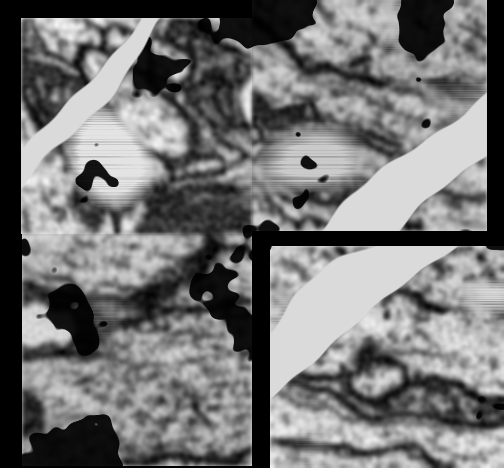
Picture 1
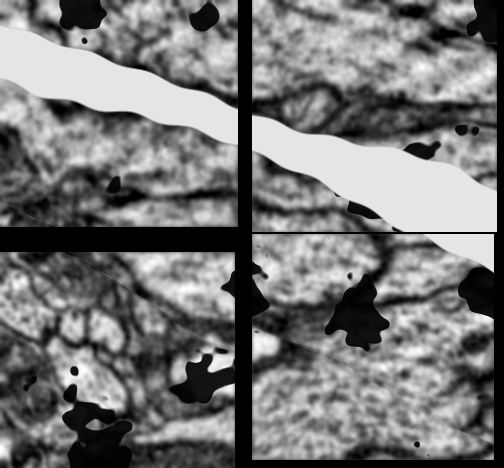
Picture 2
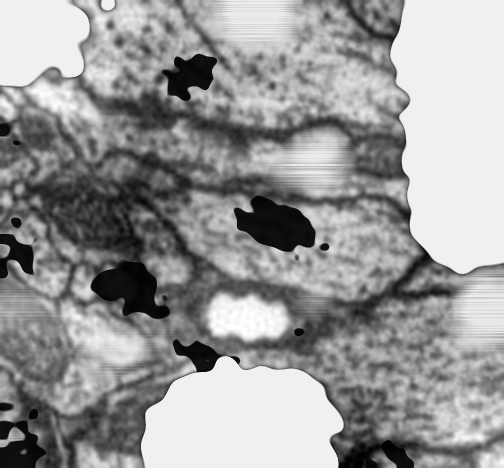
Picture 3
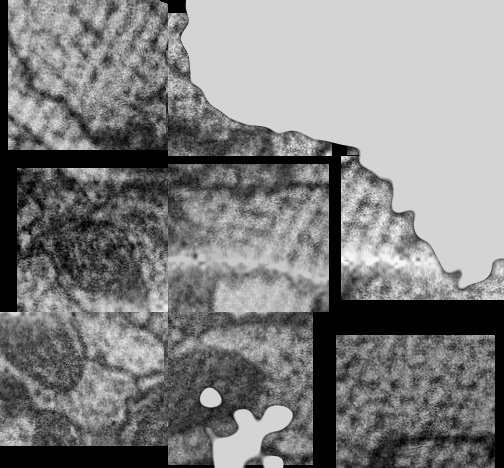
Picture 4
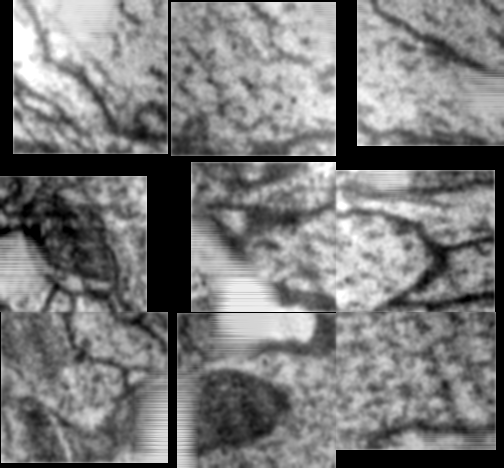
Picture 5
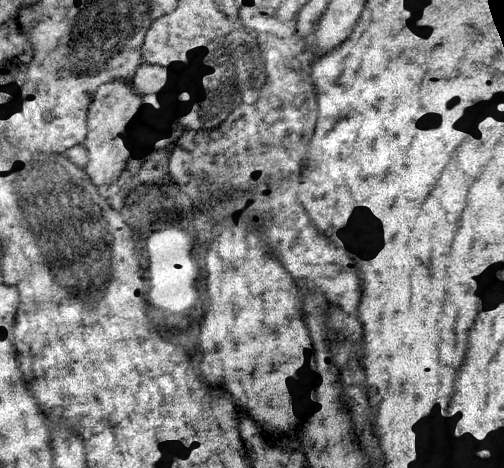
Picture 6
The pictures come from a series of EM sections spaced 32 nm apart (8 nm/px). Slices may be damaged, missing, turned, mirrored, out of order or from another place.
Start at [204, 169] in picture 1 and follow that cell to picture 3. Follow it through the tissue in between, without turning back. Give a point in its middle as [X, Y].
[134, 375]

